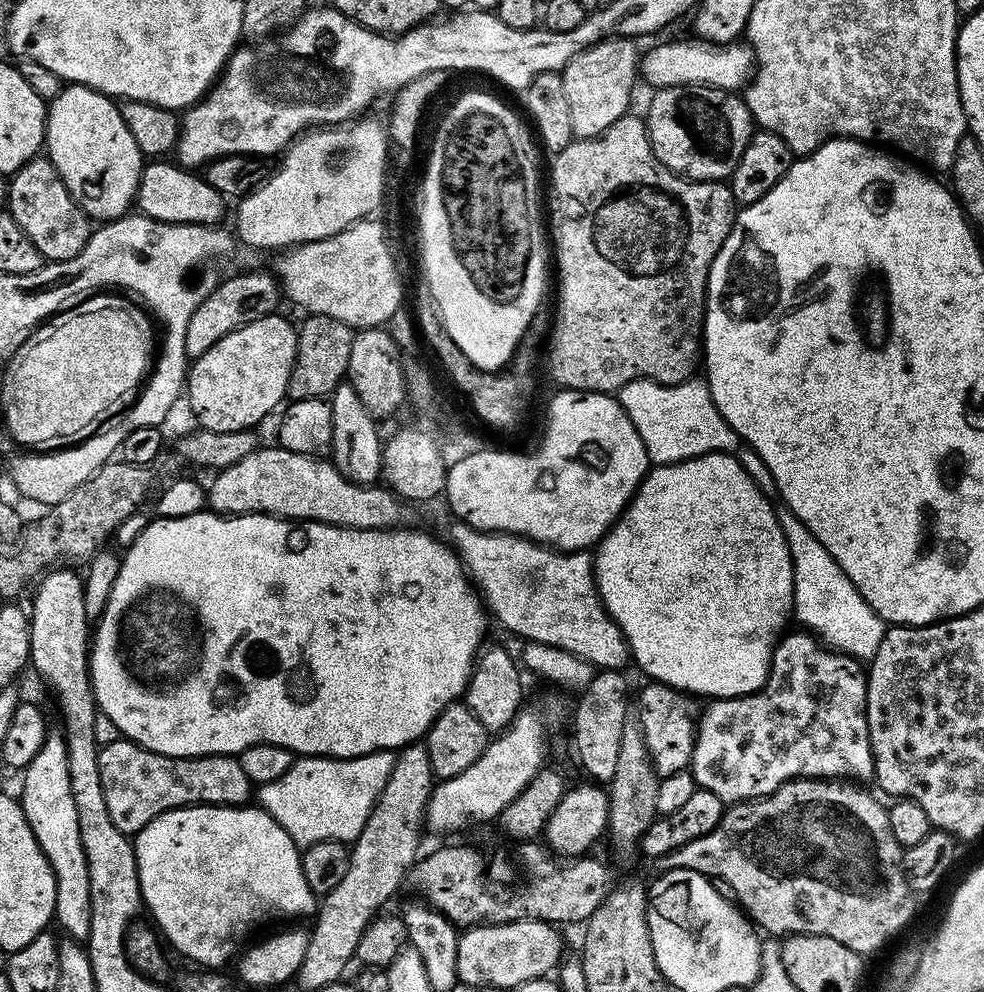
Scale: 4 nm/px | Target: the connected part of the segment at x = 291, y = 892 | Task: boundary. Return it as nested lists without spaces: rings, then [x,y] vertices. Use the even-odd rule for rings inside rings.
[[[198,804],[195,808],[175,808],[174,810],[170,810],[169,812],[163,812],[158,818],[154,818],[152,821],[146,825],[142,831],[135,833],[134,843],[136,845],[136,861],[138,862],[138,878],[140,879],[140,895],[142,897],[142,904],[145,909],[148,908],[152,911],[152,916],[156,921],[154,921],[155,927],[159,929],[162,933],[163,939],[167,941],[169,945],[173,944],[174,947],[177,948],[178,951],[181,952],[184,956],[189,956],[192,960],[197,960],[197,965],[203,966],[208,970],[216,970],[221,966],[219,964],[224,964],[233,959],[237,955],[238,947],[236,948],[236,940],[240,940],[244,936],[244,931],[247,930],[248,924],[264,924],[267,920],[288,920],[284,922],[296,922],[299,916],[308,916],[311,917],[313,913],[315,913],[318,907],[318,897],[315,892],[310,890],[310,886],[306,882],[306,874],[302,874],[302,862],[300,861],[301,849],[297,847],[297,844],[291,840],[290,834],[286,832],[286,830],[272,817],[268,812],[264,811],[264,809],[260,806],[213,806],[211,804]]]

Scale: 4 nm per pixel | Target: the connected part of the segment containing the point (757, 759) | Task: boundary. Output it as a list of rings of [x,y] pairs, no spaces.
[[[807,630],[799,631],[789,631],[777,640],[768,677],[757,692],[729,700],[713,699],[709,703],[712,705],[701,716],[699,713],[696,720],[692,777],[697,788],[718,794],[725,805],[755,802],[774,794],[774,790],[791,780],[847,778],[868,782],[874,777],[870,726],[866,718],[868,678],[861,661],[825,646]]]

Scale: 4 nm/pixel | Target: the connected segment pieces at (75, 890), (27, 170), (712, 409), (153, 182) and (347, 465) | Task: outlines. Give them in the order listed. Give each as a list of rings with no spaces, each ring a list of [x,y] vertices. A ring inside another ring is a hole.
[[[51,729],[45,736],[38,754],[23,769],[22,792],[18,794],[27,824],[46,857],[55,876],[55,921],[65,931],[64,934],[77,943],[85,943],[90,932],[90,882],[89,867],[86,866],[85,851],[81,846],[81,835],[78,834],[78,814],[75,813],[74,798],[71,797],[69,766],[66,759],[64,735],[59,729]]]
[[[41,154],[11,173],[6,211],[22,226],[26,238],[34,242],[45,261],[69,260],[79,254],[94,231],[90,218],[74,202],[58,170],[47,155]]]
[[[647,378],[635,380],[620,389],[618,399],[630,422],[634,422],[634,430],[638,430],[653,465],[677,464],[711,452],[737,451],[736,431],[722,418],[703,379],[693,378],[681,384],[655,384]]]
[[[164,158],[157,159],[155,162],[148,162],[144,165],[144,173],[140,176],[138,182],[138,190],[136,191],[135,207],[141,208],[143,214],[149,220],[157,220],[163,224],[204,224],[219,225],[220,219],[224,216],[225,197],[220,195],[218,190],[214,190],[214,186],[210,186],[205,182],[203,175],[197,174],[195,171],[189,170],[179,163],[171,162]]]
[[[342,383],[330,397],[332,417],[334,418],[334,434],[330,459],[338,471],[347,480],[356,484],[376,484],[381,479],[384,467],[384,444],[380,432],[376,429],[377,417],[362,406],[362,398],[358,398],[358,390],[350,383]]]

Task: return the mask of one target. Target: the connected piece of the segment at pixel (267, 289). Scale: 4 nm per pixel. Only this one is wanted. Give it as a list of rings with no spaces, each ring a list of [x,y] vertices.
[[[240,272],[237,276],[221,279],[216,289],[190,314],[190,322],[186,326],[186,354],[195,358],[206,354],[210,346],[214,346],[226,334],[244,324],[254,322],[263,316],[273,315],[282,301],[282,289],[273,273]]]

